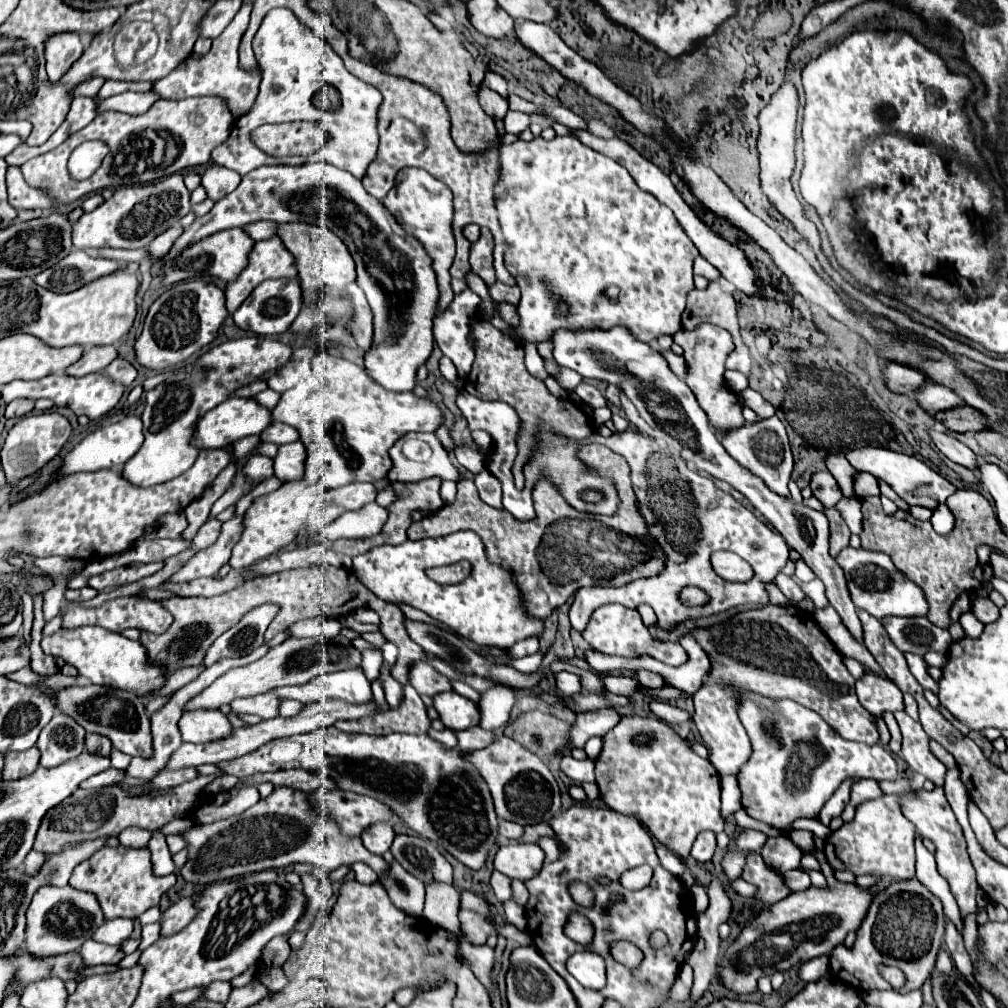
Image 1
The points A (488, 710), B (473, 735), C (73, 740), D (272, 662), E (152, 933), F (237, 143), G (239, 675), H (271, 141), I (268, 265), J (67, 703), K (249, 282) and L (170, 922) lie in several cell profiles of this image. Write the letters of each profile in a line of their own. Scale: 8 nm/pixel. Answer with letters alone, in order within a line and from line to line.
A
B
C
D G
E
F
H
I K
J
L

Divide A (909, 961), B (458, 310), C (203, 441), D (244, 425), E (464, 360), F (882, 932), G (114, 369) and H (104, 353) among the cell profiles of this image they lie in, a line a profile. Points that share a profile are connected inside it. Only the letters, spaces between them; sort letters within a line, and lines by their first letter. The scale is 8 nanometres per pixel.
A F
B E
C D
G
H

